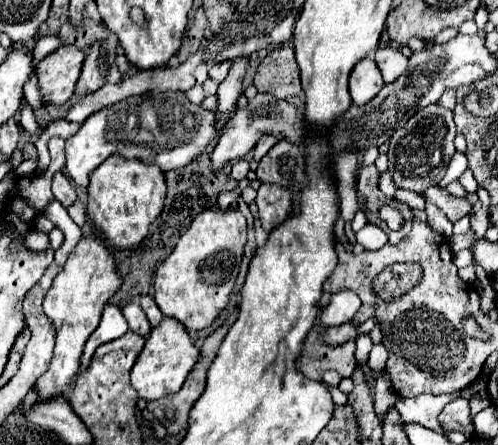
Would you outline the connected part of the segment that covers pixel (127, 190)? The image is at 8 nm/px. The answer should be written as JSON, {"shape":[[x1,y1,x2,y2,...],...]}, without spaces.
{"shape":[[115,155,91,173,87,195,87,217,95,223,113,249,127,251,145,241,149,225,161,213,165,199,165,177,157,165,145,165,139,159,123,159]]}

